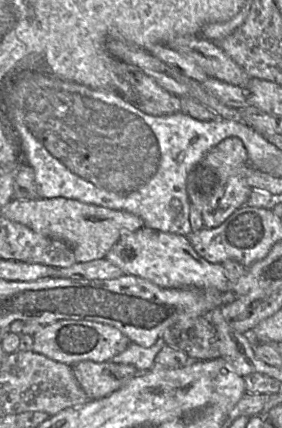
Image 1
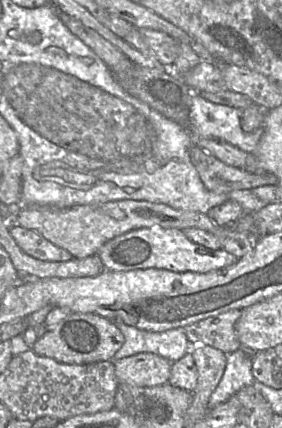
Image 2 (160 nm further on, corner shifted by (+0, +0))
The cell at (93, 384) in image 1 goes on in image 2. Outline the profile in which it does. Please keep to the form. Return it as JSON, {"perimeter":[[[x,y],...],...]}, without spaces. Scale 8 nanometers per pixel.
{"perimeter":[[[143,352],[114,361],[119,384],[138,387],[168,383],[172,362],[154,353]]]}

